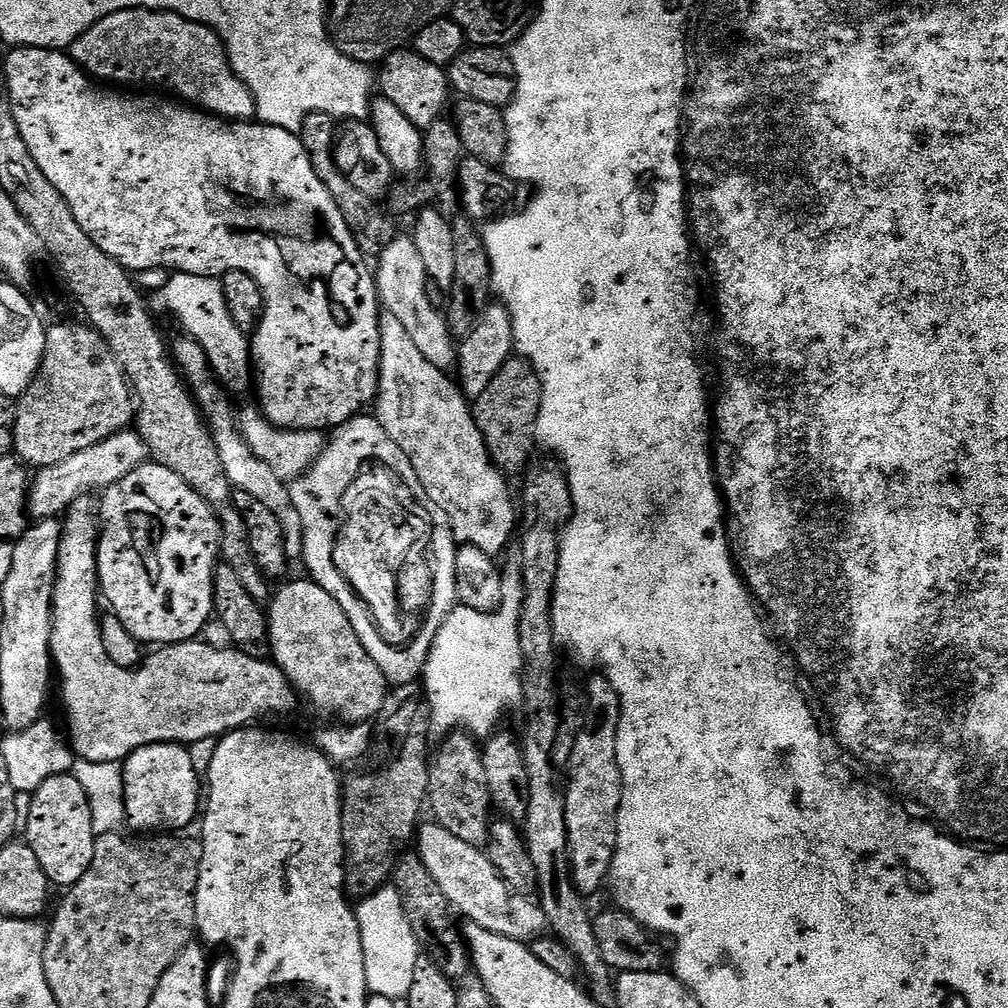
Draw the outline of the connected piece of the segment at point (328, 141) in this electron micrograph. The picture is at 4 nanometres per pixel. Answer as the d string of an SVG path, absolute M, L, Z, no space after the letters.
M311 112L304 119L304 129L298 135L304 141L308 157L318 174L318 178L322 178L322 182L328 187L330 194L338 202L346 222L352 227L352 232L356 235L360 249L369 257L378 258L390 246L390 242L396 239L398 229L396 229L395 222L397 223L397 221L377 201L370 199L366 194L362 194L362 190L357 190L338 170L336 159L332 153L332 147L336 144L337 127L337 117L325 112Z

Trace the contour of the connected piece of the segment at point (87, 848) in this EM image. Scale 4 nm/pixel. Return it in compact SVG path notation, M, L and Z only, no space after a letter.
M75 774L46 778L36 792L31 793L32 805L26 808L28 827L26 829L26 843L30 850L38 857L42 870L46 870L49 885L67 890L79 882L82 874L90 870L90 862L94 862L94 846L96 845L96 831L94 818L90 818L90 798L86 798L86 790L82 790L82 782L78 782Z

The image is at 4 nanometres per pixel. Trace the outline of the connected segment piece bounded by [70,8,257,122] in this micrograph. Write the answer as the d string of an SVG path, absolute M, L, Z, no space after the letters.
M127 8L126 10L118 10L114 14L110 14L106 18L102 18L98 22L94 22L94 26L90 26L90 30L86 30L78 39L70 45L70 55L77 66L84 69L87 75L91 76L97 82L103 82L108 86L124 86L120 84L129 84L132 90L148 90L144 88L165 88L168 92L173 92L173 97L179 98L181 101L187 102L189 105L195 106L211 115L223 116L225 120L234 120L237 122L248 122L257 115L256 100L250 94L250 90L242 82L242 78L238 78L238 74L234 74L232 63L228 57L228 52L224 48L222 38L210 26L194 22L190 18L182 18L173 12L160 12L156 8Z

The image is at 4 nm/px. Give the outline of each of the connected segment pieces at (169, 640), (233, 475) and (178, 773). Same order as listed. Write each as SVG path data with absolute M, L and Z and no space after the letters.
M149 462L143 464L126 476L122 482L108 488L104 493L104 504L99 505L98 512L102 517L103 528L98 536L96 545L96 574L98 577L98 588L108 599L110 612L121 620L123 626L138 640L141 645L156 644L152 646L167 646L169 644L181 644L187 640L197 639L201 635L200 631L208 624L208 619L213 619L215 606L215 576L216 567L221 563L220 554L220 523L214 514L214 510L208 505L207 501L195 492L186 481L174 474L174 470L170 470L166 466Z
M180 338L176 348L174 344L174 360L179 371L186 377L187 383L194 393L194 399L202 409L203 415L210 425L210 431L216 438L218 454L222 454L222 466L226 466L226 474L230 478L232 487L237 492L245 492L258 498L258 502L264 503L278 517L278 522L282 522L282 534L286 542L288 559L292 562L299 561L304 555L304 531L302 530L302 518L298 518L298 510L292 501L289 485L282 478L278 478L278 474L274 474L274 470L270 470L270 466L266 466L266 462L262 462L262 458L258 458L258 454L254 454L254 450L250 450L243 434L240 433L234 412L232 416L232 408L228 405L227 398L229 399L229 397L226 395L225 389L215 379L210 378L210 365L204 347L194 339Z
M147 744L134 750L122 761L124 769L124 801L126 802L126 824L136 832L148 834L176 834L188 830L192 819L197 819L202 808L202 776L194 770L188 748L183 744Z

